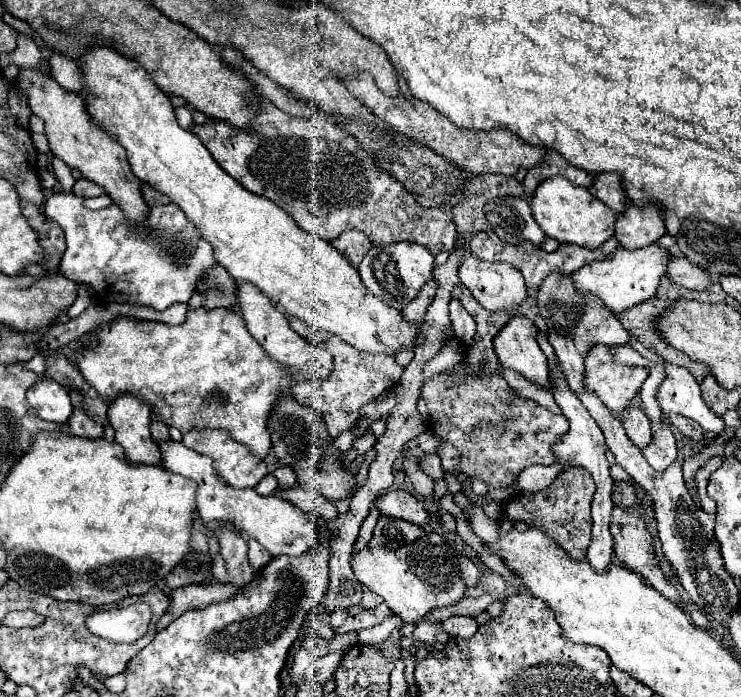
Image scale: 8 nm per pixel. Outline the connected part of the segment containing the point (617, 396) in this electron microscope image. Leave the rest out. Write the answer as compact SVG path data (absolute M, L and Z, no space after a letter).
M593 346L585 356L585 380L583 388L599 396L599 400L613 412L621 414L639 394L641 384L649 376L649 370L615 366L607 346Z

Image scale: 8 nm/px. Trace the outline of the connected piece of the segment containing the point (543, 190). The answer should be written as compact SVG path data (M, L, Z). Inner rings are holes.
M555 176L539 184L531 198L531 212L545 236L585 248L597 248L611 238L615 234L615 218L619 216L615 210L603 206L587 188L573 186L565 176Z

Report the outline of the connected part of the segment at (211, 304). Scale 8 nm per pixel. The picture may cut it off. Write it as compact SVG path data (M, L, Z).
M215 264L201 276L201 280L195 286L195 292L205 298L205 310L213 310L219 306L239 312L237 286L237 280L231 274L227 274L227 270L223 270L221 264Z

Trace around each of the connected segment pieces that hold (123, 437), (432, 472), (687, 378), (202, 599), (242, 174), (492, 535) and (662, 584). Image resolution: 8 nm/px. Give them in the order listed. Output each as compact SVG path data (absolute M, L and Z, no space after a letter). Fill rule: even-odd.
M125 394L119 396L117 402L109 404L109 422L115 428L115 442L119 442L137 464L161 464L161 450L157 442L151 438L151 410L139 398Z
M425 454L421 460L419 460L419 468L431 476L433 480L443 480L443 468L441 468L441 460L437 454Z
M663 362L665 378L657 388L657 404L663 414L679 414L699 422L709 432L723 432L723 420L711 412L701 398L701 388L695 376L677 364Z
M211 584L211 586L183 586L171 592L171 604L167 608L167 612L159 618L157 622L157 630L163 630L165 626L169 626L175 618L179 618L183 612L187 610L197 610L197 608L205 608L211 602L219 602L223 598L231 598L239 594L239 588L235 588L233 584Z
M259 96L257 100L263 100L257 108L265 108L265 112L257 114L255 128L241 130L217 118L207 118L205 124L191 126L191 132L213 154L215 162L243 188L257 196L267 196L287 214L291 214L301 228L327 242L335 240L345 230L357 228L365 232L375 246L405 240L425 246L433 256L453 250L457 232L449 212L445 212L443 208L419 206L413 194L407 194L407 190L403 190L399 182L395 182L389 174L383 174L383 170L375 170L375 158L371 158L371 154L367 154L367 150L363 150L363 146L359 146L359 142L355 142L355 138L351 138L345 130L339 130L339 126L335 126L331 118L321 112L319 116L305 120L279 110L263 96Z
M471 508L467 510L469 522L473 532L483 540L483 542L495 542L497 540L497 520L491 520L481 508Z
M614 506L609 528L611 528L611 536L613 536L613 540L615 540L613 550L615 550L617 560L621 560L621 562L623 562L627 568L631 568L633 572L639 572L639 574L647 580L647 584L651 584L659 594L663 594L665 598L675 600L679 606L683 606L679 588L673 586L673 584L663 576L663 572L657 568L657 564L655 564L655 556L653 556L653 536L647 532L643 508L637 508L635 514L627 514L625 510Z

